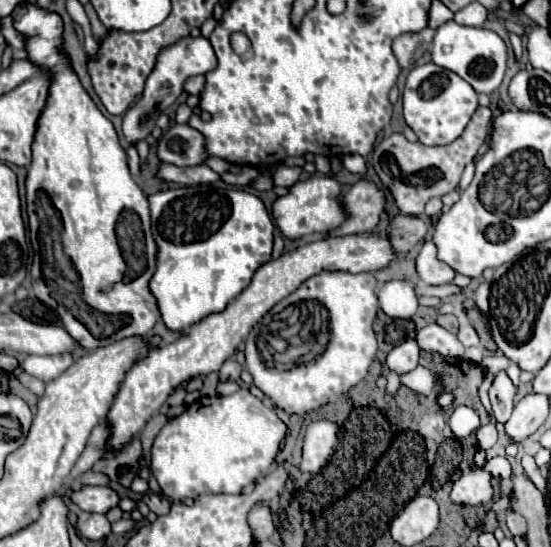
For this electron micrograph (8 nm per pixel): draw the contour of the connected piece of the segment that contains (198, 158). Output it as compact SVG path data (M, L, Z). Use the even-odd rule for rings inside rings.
M172 125L158 139L158 157L162 163L188 167L204 163L208 153L202 133L190 125Z

